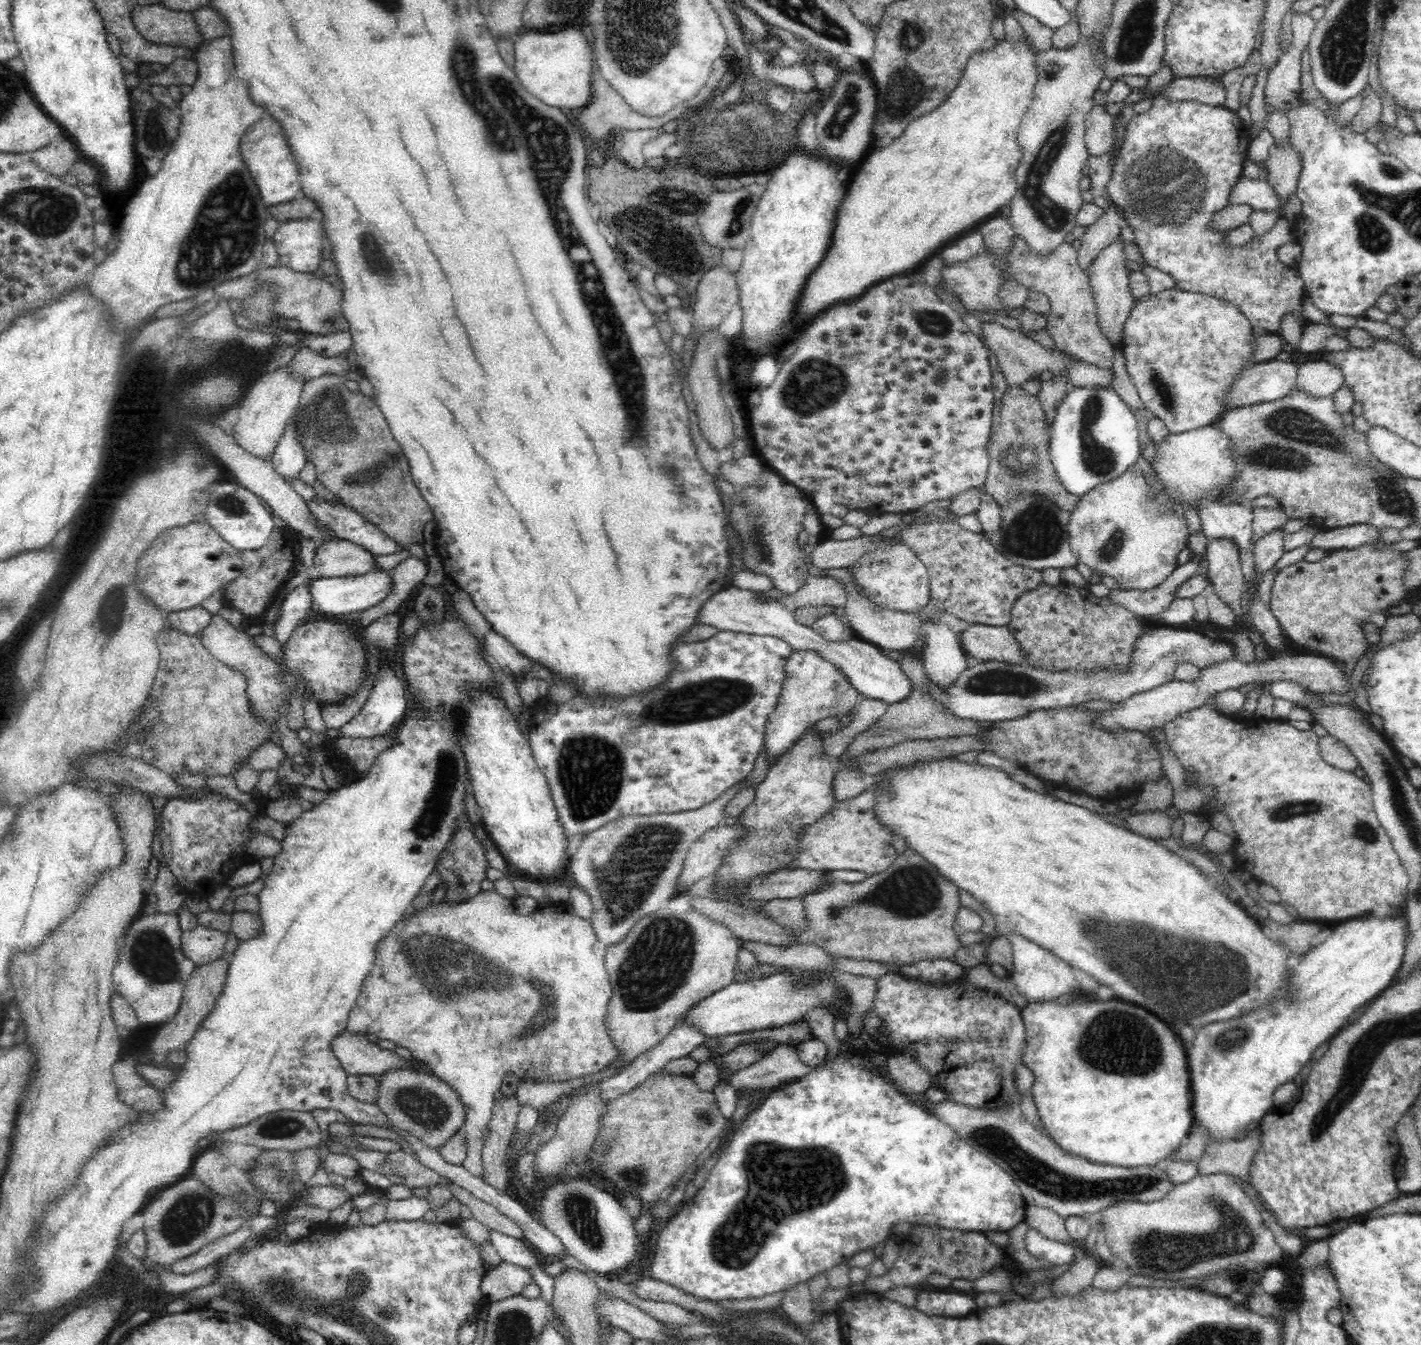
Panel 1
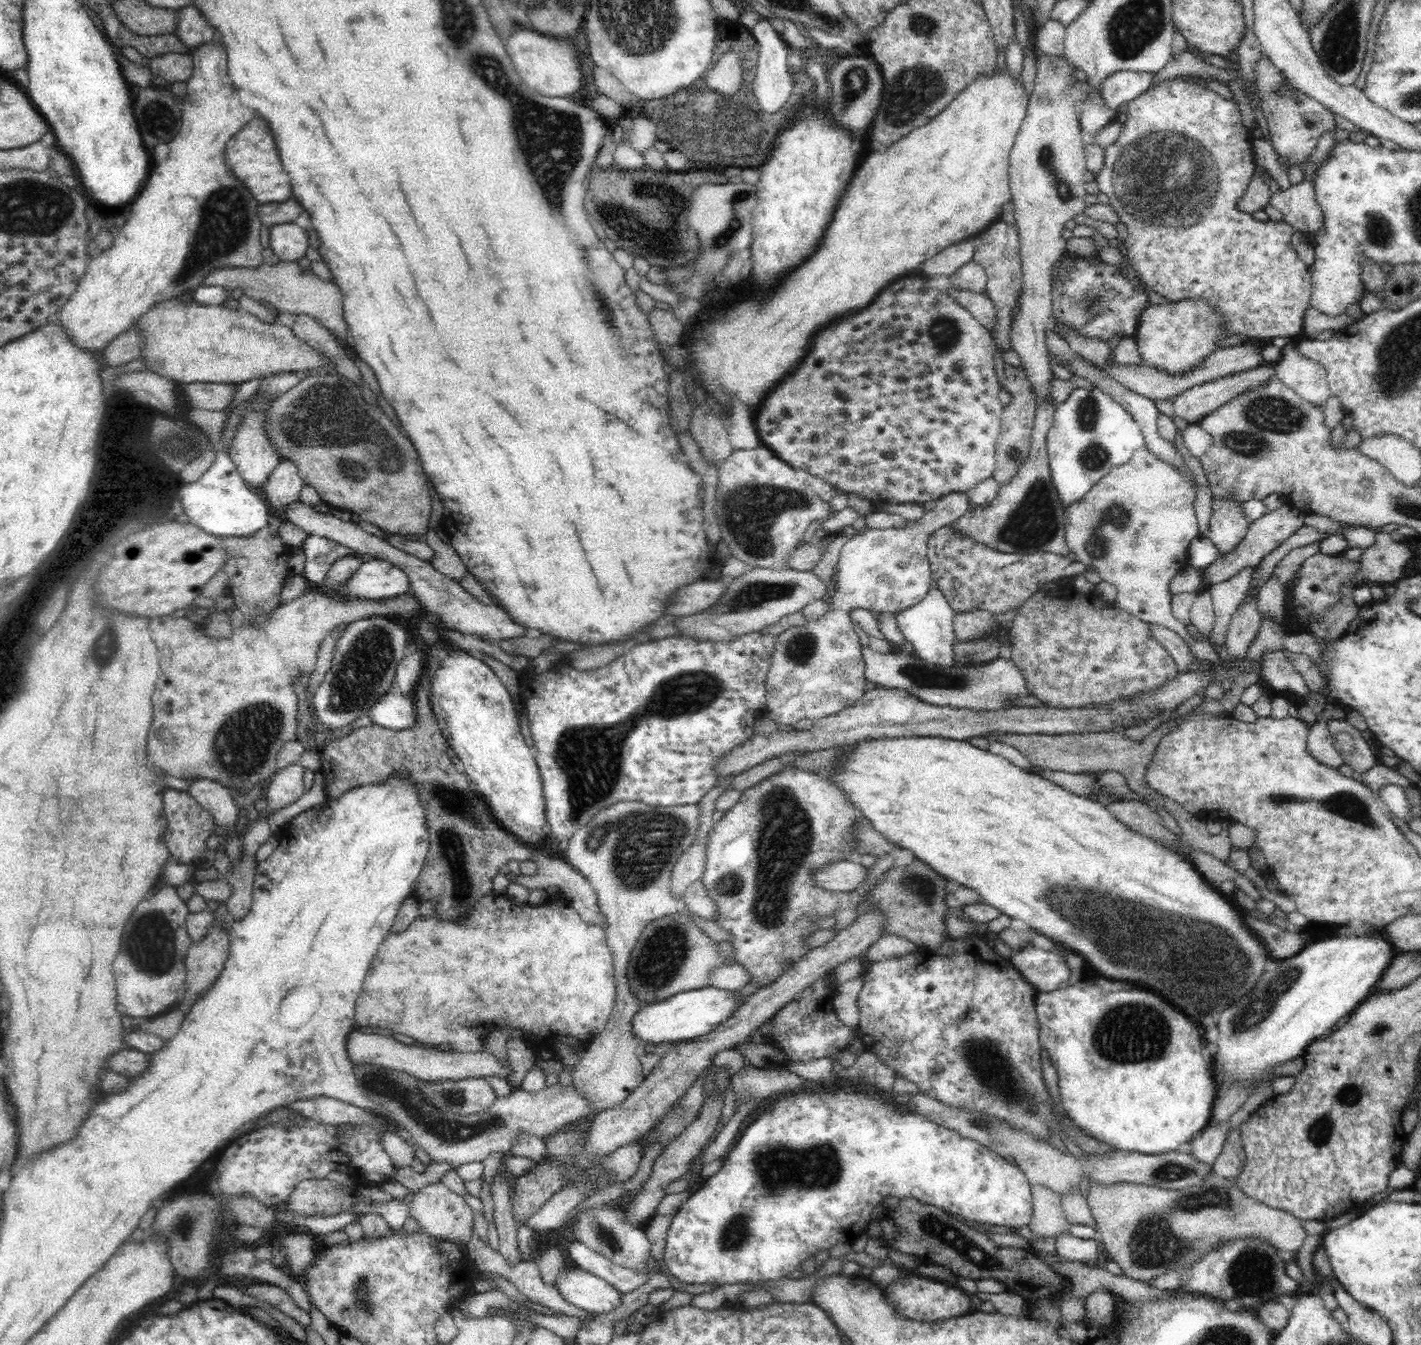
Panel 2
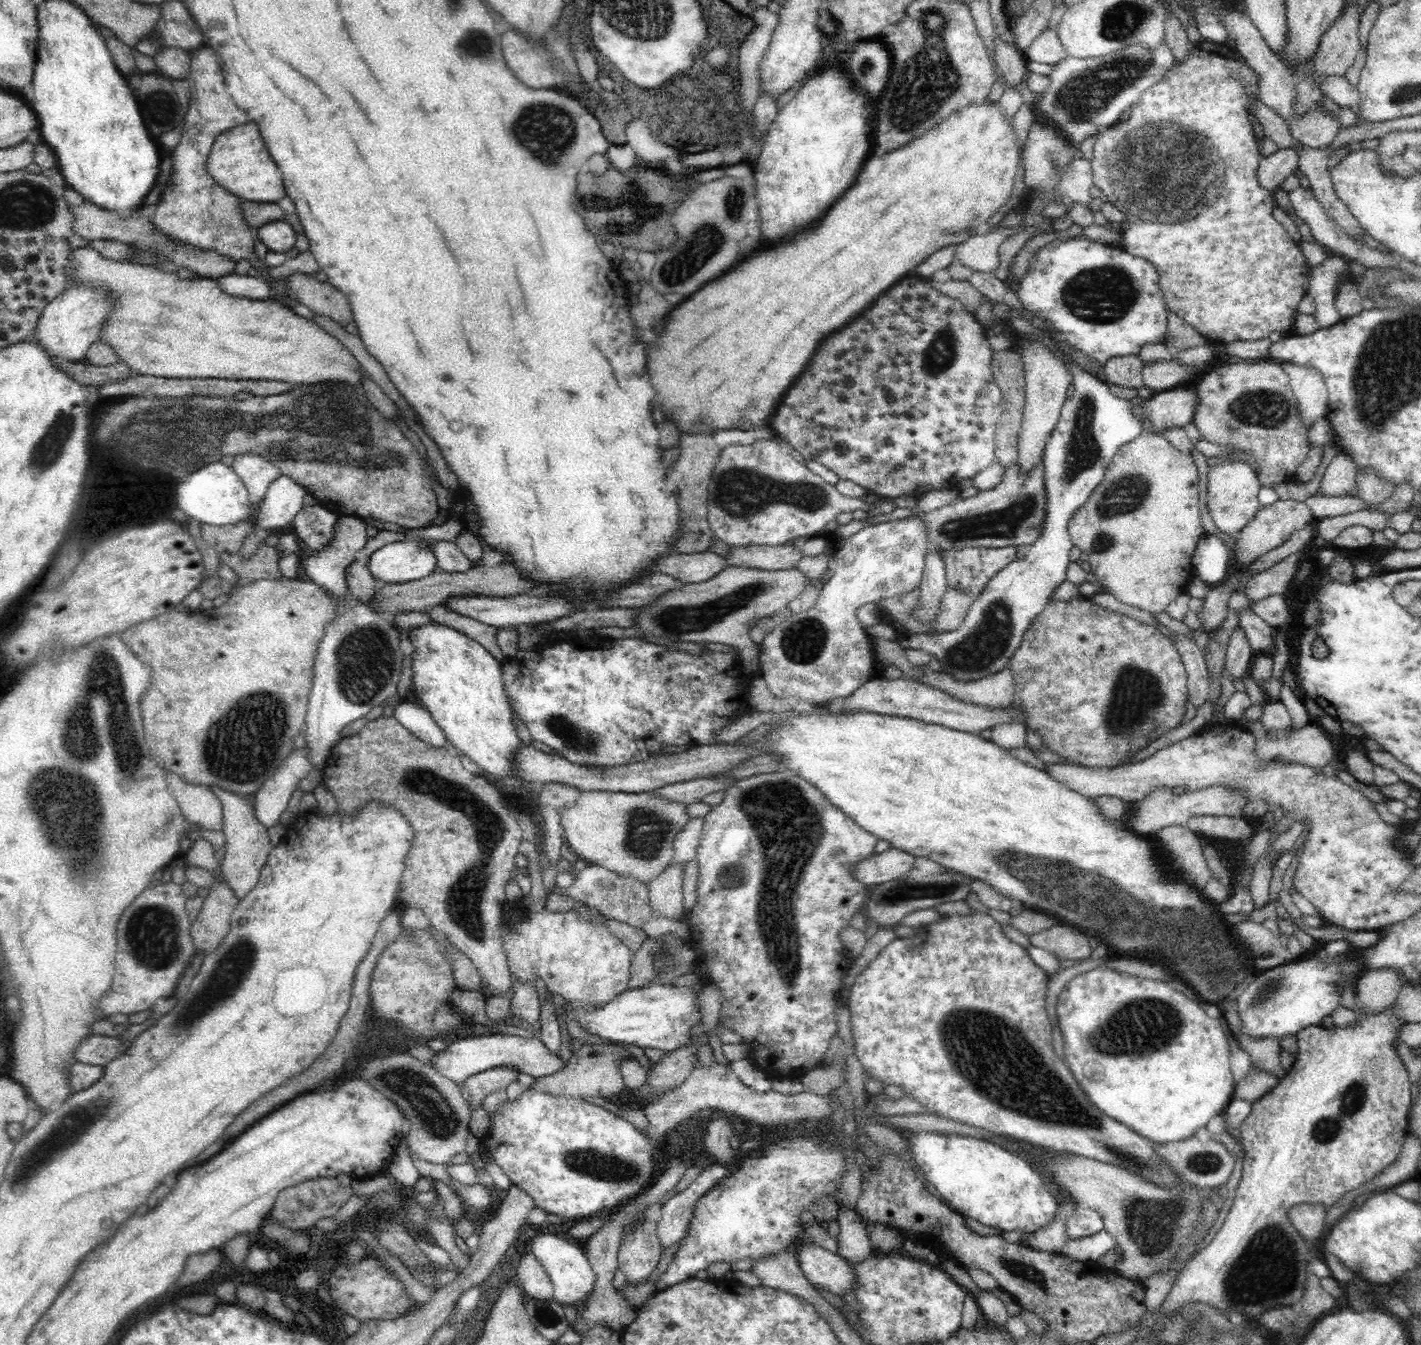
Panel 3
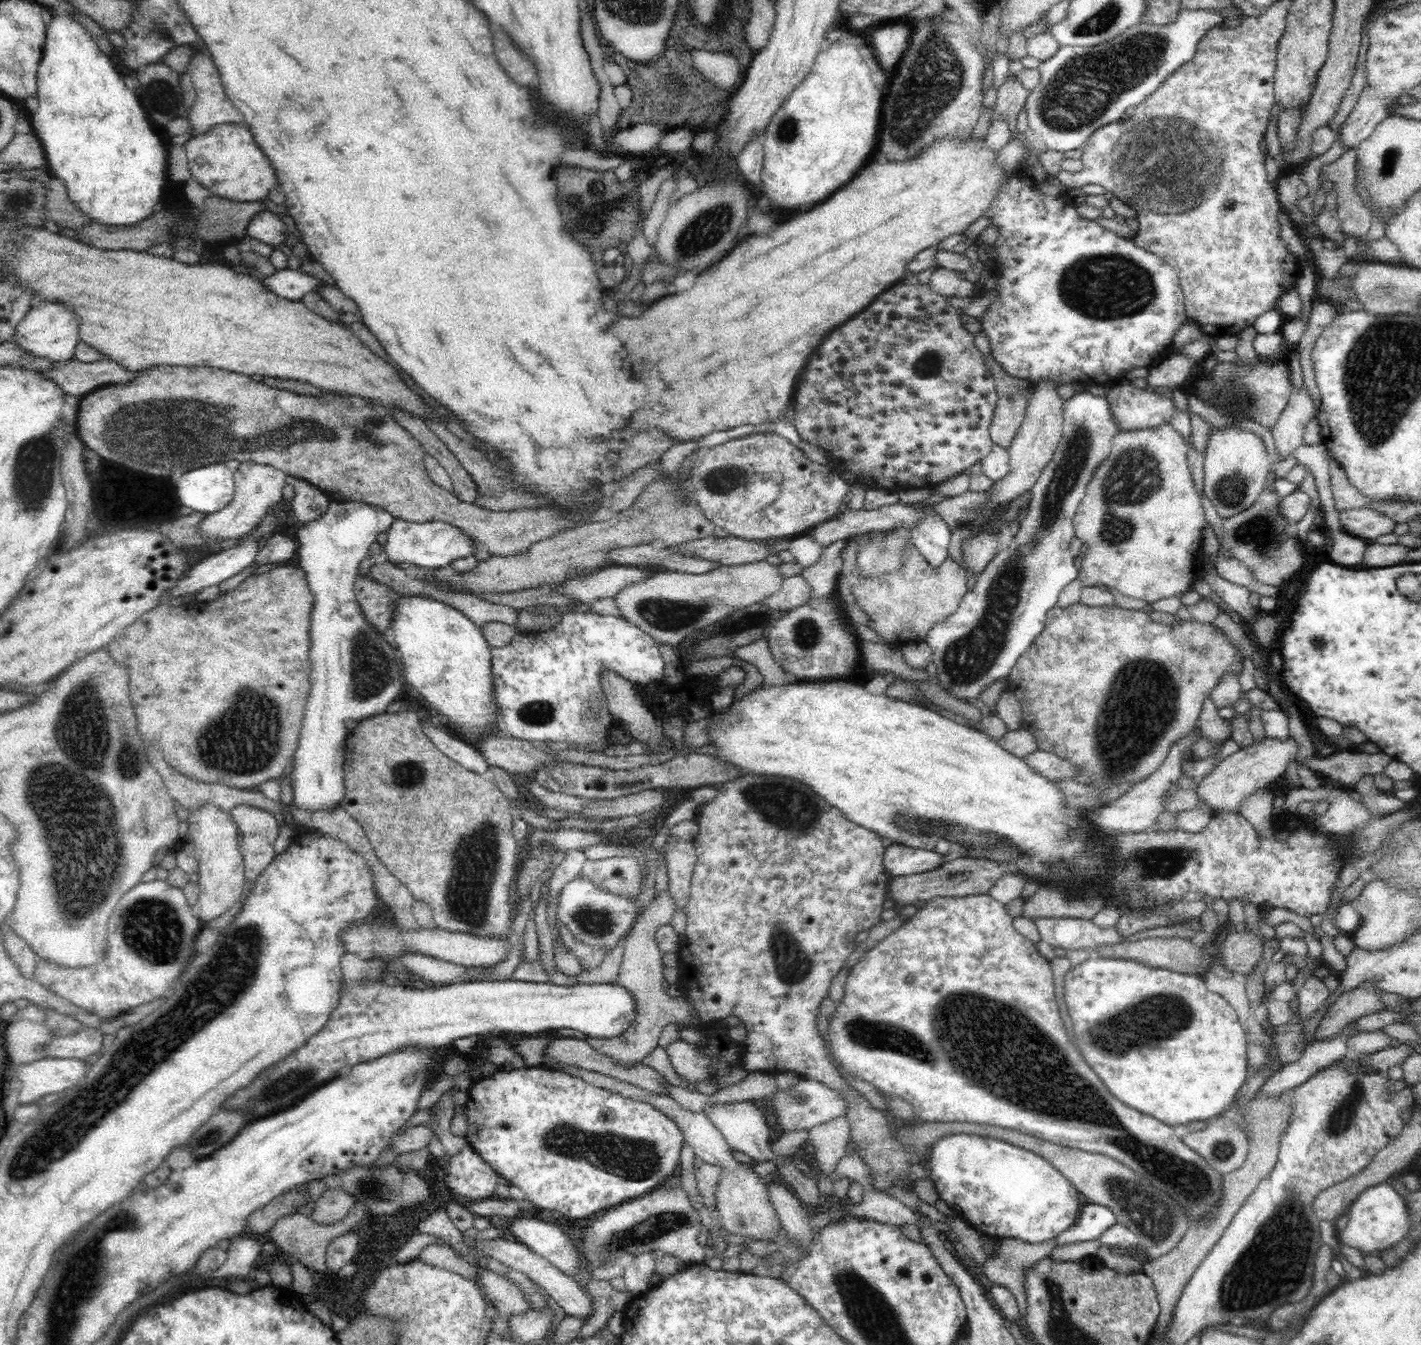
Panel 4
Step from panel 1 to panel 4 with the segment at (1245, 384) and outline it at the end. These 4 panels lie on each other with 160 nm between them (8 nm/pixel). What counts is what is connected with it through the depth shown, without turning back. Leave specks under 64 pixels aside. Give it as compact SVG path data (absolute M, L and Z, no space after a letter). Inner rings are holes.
M1130 384L1108 385L1105 391L1120 431L1134 431L1170 424L1177 409L1170 397Z

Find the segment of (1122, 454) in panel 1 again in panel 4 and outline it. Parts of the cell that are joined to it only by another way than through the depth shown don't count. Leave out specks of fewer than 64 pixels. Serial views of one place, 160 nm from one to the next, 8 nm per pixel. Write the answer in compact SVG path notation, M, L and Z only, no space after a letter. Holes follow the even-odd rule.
M1090 391L1072 396L1063 404L1063 434L1051 462L1041 471L1041 476L1030 490L1032 502L1027 516L1021 520L1020 528L1008 548L995 554L995 558L978 575L972 590L968 591L958 610L944 622L936 623L926 634L937 676L947 693L958 699L976 699L991 682L1005 678L1014 668L1020 656L1030 648L1031 642L1046 624L1047 612L1058 600L1060 592L1077 578L1074 556L1070 553L1070 542L1075 537L1073 518L1077 513L1089 479L1096 474L1100 465L1112 454L1112 440L1120 434L1108 399Z

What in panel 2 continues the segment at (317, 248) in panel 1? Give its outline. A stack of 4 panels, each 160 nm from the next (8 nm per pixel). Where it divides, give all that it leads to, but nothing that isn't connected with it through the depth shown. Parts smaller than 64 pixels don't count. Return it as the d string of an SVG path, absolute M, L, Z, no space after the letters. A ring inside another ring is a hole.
M281 223L270 227L271 249L277 260L298 263L306 258L308 250L308 234L295 223Z

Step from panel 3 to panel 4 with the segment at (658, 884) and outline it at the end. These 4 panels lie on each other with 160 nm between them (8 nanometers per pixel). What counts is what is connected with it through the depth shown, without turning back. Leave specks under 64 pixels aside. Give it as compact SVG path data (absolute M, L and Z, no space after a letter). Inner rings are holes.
M668 889L656 893L652 903L646 907L644 914L640 916L640 921L626 940L618 978L620 979L619 986L624 987L634 997L636 1020L632 1026L624 1034L615 1038L586 1037L583 1040L594 1051L603 1052L604 1055L610 1056L622 1067L632 1067L633 1064L642 1062L657 1047L660 1033L668 1024L676 1024L676 1026L698 1026L700 1024L697 1011L689 1002L685 1001L685 998L672 998L666 993L667 985L663 980L662 973L662 954L655 942L656 930L669 924L676 916L676 912L680 910L672 901Z

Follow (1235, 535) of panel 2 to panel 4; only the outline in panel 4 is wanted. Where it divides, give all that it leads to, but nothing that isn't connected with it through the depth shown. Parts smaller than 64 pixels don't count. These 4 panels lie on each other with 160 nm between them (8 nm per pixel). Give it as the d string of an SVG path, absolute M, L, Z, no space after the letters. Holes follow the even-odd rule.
M1212 430L1212 436L1206 446L1203 470L1205 473L1203 492L1212 501L1217 515L1222 520L1232 518L1248 510L1260 498L1261 492L1266 488L1267 477L1271 468L1270 460L1264 444L1260 438L1244 430Z

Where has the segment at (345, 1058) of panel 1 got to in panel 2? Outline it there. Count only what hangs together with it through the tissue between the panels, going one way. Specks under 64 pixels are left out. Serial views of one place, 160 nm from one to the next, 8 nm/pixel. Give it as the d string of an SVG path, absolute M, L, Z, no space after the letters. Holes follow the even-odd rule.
M353 1030L348 1036L346 1045L348 1058L354 1066L374 1065L392 1071L406 1073L418 1080L462 1080L466 1077L478 1076L479 1078L490 1075L505 1078L511 1072L510 1062L503 1066L496 1061L492 1054L482 1052L440 1052L434 1048L416 1048L413 1045L404 1045L396 1042L392 1037L379 1036L378 1034L362 1034Z

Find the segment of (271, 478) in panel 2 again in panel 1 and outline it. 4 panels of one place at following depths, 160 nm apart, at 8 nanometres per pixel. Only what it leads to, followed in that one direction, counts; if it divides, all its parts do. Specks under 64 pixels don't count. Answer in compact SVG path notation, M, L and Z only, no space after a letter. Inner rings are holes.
M291 419L285 426L282 437L275 446L272 463L275 471L287 482L296 478L307 462L304 446L300 443L294 421Z

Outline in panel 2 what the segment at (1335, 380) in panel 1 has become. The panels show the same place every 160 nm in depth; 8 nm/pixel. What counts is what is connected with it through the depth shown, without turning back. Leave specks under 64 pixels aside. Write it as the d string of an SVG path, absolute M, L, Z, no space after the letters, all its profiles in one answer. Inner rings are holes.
M1287 338L1278 362L1273 364L1276 378L1295 390L1304 400L1324 406L1331 395L1325 368L1296 350L1294 338Z

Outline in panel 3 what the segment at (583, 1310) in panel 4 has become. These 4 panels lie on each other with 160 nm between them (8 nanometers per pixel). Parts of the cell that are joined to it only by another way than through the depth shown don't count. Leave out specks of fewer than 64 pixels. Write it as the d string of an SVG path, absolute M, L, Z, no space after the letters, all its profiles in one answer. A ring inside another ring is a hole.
M530 1253L518 1264L516 1275L523 1293L536 1300L552 1299L553 1286L550 1277L533 1253Z

